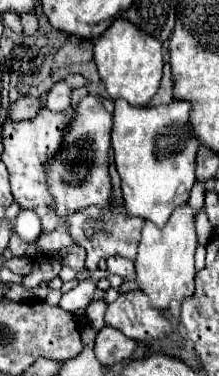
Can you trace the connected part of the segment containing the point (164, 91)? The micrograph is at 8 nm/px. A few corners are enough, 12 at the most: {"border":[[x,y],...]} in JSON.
{"border":[[164,55],[162,85],[150,105],[172,101],[170,59]]}

